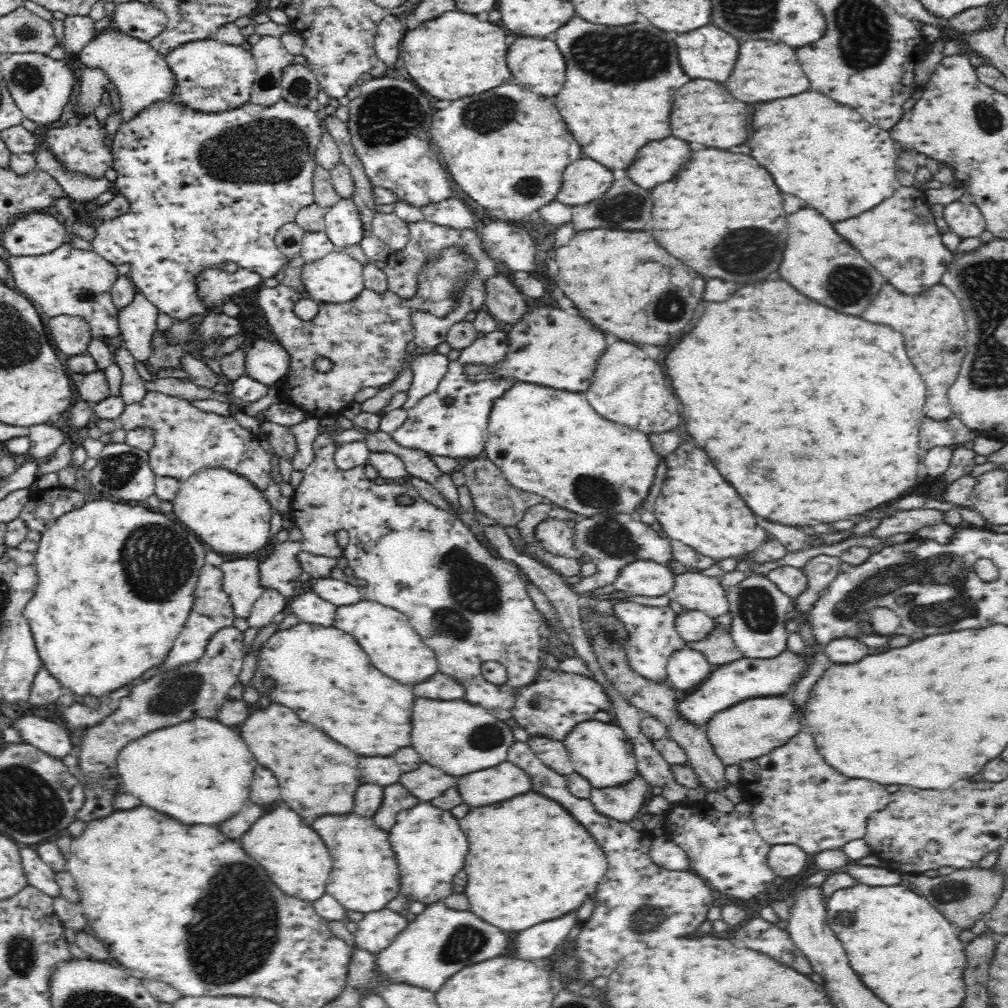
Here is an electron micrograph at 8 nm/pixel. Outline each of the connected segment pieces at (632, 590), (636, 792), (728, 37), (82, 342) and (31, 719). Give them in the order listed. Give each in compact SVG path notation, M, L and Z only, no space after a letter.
M640 560L623 568L612 588L638 596L670 595L674 577L667 564Z
M640 776L621 787L592 789L590 802L598 814L624 823L640 815L648 789L647 782Z
M704 26L694 32L680 34L680 36L676 36L676 42L678 42L682 68L690 78L708 78L708 80L718 80L718 82L728 80L728 76L732 74L734 64L738 60L740 42L736 40L736 36L732 36L730 32L724 32L716 26Z
M59 314L48 318L46 322L54 346L64 356L74 356L87 352L87 344L91 337L89 324L79 316Z
M24 716L14 722L20 730L22 742L34 745L50 756L62 759L76 751L71 733L60 724L38 716Z

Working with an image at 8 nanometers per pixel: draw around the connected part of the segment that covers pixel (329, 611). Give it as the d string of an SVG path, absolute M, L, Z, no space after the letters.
M309 591L298 594L288 602L288 609L298 615L298 620L332 626L337 615L338 605Z

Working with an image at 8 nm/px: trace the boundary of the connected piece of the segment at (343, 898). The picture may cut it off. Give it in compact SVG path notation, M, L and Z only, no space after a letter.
M356 814L322 816L312 826L324 838L334 860L334 870L326 884L326 894L334 896L346 911L365 914L387 908L402 888L402 870L396 862L396 852L390 846L388 834L378 830L372 820Z

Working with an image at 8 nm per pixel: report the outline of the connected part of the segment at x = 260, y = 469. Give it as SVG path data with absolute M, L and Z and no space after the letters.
M149 390L143 400L125 405L117 420L120 429L122 428L126 432L142 429L142 431L151 433L152 444L151 449L147 451L147 460L155 479L171 479L182 483L204 470L226 470L230 474L247 480L255 490L262 494L268 490L272 466L270 464L271 456L262 449L258 435L242 428L236 418L231 415L222 416L222 414L213 414L212 412L201 412L186 399L170 396L163 390Z

